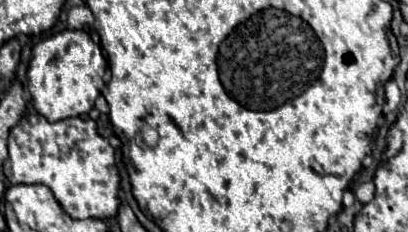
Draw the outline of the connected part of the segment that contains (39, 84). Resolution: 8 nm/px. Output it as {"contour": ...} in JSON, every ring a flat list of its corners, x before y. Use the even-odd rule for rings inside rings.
{"contour":[[60,31,32,49,32,61,28,67,28,89,34,109,48,121,70,119,88,113,94,107,96,97,104,87,106,59,102,49,90,39,86,31]]}

